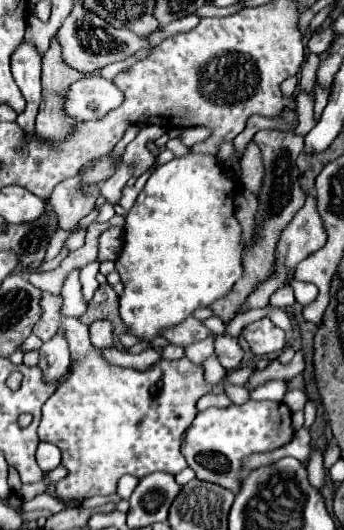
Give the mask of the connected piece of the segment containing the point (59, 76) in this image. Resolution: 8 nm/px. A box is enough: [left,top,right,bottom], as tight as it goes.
[36,40,84,140]

